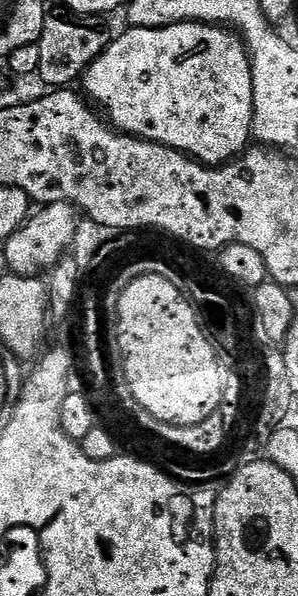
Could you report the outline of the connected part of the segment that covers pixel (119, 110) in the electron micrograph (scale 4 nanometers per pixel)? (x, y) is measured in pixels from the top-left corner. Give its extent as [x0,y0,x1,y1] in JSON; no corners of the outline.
[83,23,253,167]

